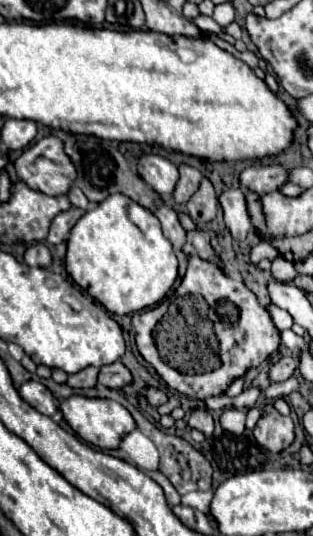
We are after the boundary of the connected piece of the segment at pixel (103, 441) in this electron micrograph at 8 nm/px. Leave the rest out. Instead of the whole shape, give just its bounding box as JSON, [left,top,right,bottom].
[60,396,136,450]

